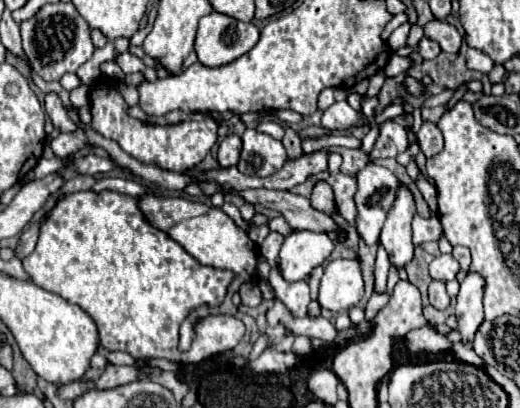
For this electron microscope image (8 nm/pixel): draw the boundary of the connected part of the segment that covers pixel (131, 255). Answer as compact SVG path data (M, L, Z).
M75 192L67 198L63 198L61 202L57 202L57 206L51 210L49 214L49 220L41 226L41 234L39 234L39 242L35 246L35 250L23 258L23 268L25 272L31 276L31 282L47 292L53 292L61 298L65 298L67 302L71 304L77 304L81 306L95 322L97 322L97 328L99 328L99 336L101 336L101 346L109 352L113 350L121 350L121 352L129 352L133 358L165 358L165 360L171 360L171 362L177 362L177 364L199 364L211 356L217 356L229 348L235 348L241 338L243 338L243 332L217 332L213 334L213 344L209 344L209 350L189 350L189 352L181 352L179 350L179 326L181 322L187 318L187 314L199 306L219 306L225 298L225 292L227 292L227 286L229 282L233 280L233 274L229 270L217 270L217 268L211 268L211 266L203 266L199 264L193 256L189 256L175 240L171 240L165 232L153 228L145 216L141 214L139 206L137 206L137 200L127 196L127 194L119 194L119 192Z

